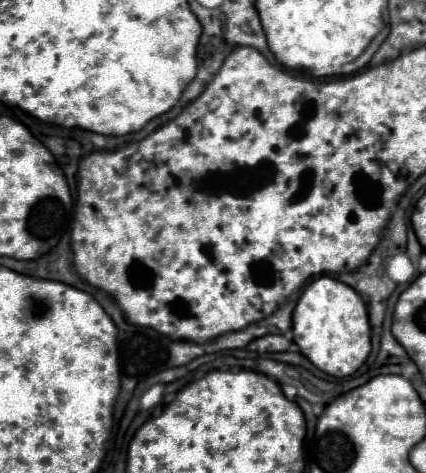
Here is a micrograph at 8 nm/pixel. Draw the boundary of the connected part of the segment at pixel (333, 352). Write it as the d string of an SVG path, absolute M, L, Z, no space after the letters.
M320 276L306 286L292 314L292 332L300 352L316 368L336 378L354 374L364 364L372 348L370 322L364 300L354 288L330 276Z

